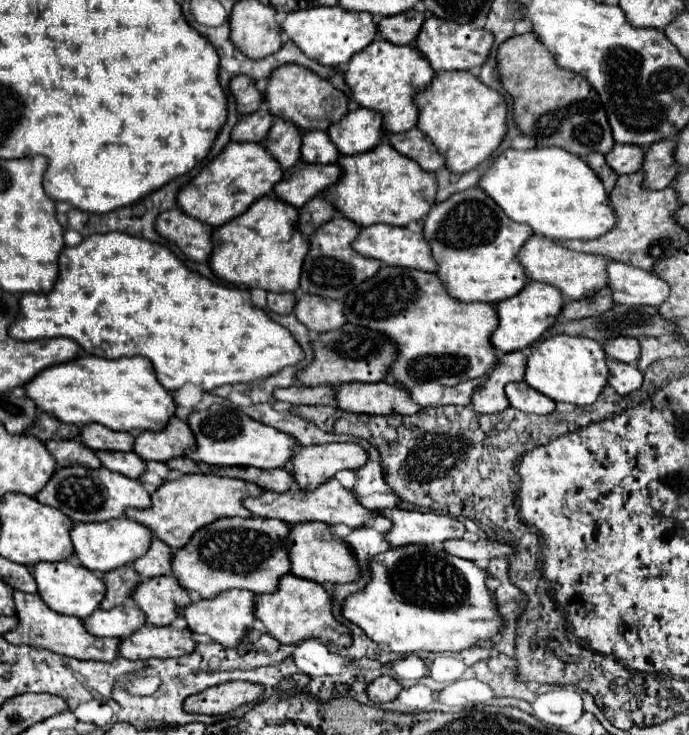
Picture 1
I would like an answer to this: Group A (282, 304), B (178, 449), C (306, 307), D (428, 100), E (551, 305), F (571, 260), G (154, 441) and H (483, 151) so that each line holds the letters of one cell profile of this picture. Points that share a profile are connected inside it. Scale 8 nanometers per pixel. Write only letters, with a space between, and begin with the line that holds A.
A
B G
C
D H
E
F

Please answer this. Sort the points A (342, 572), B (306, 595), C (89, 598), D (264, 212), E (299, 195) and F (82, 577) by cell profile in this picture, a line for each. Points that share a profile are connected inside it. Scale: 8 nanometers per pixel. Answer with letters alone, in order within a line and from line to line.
A
B
C F
D
E

